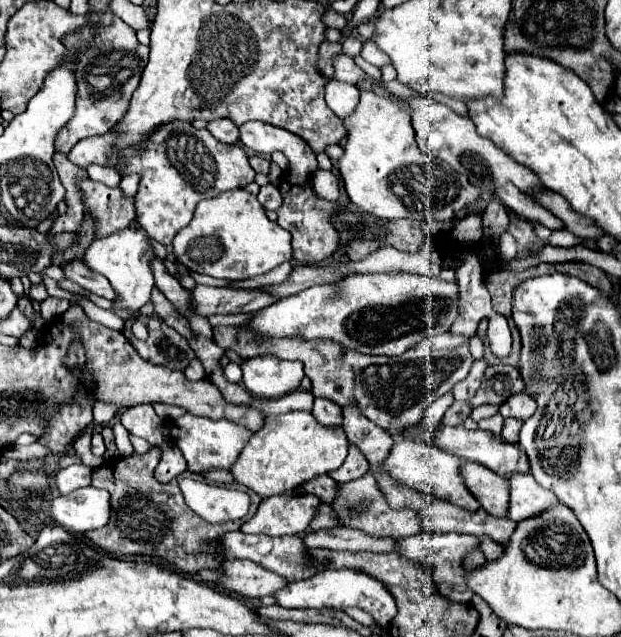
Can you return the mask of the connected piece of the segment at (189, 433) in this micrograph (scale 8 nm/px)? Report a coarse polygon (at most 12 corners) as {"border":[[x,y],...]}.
{"border":[[179,417],[187,469],[229,469],[251,437],[227,419]]}

